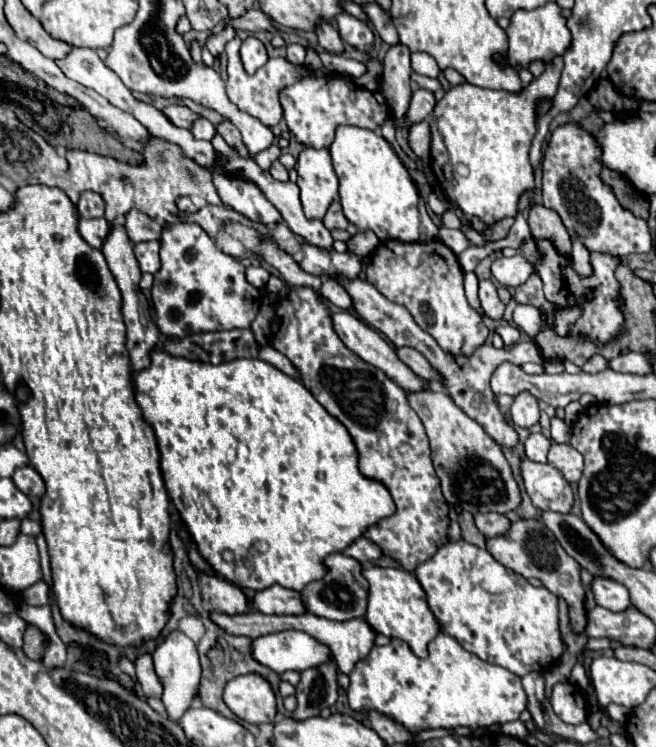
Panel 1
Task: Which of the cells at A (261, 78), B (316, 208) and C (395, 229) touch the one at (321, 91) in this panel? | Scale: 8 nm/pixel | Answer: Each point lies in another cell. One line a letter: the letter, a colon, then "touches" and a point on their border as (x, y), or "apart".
A: touches (291, 84)
B: touches (316, 148)
C: touches (350, 125)

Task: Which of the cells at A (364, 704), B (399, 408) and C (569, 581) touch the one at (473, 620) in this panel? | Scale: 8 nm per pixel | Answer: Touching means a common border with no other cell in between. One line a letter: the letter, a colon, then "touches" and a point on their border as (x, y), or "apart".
A: touches (478, 656)
B: touches (430, 556)
C: touches (505, 566)

